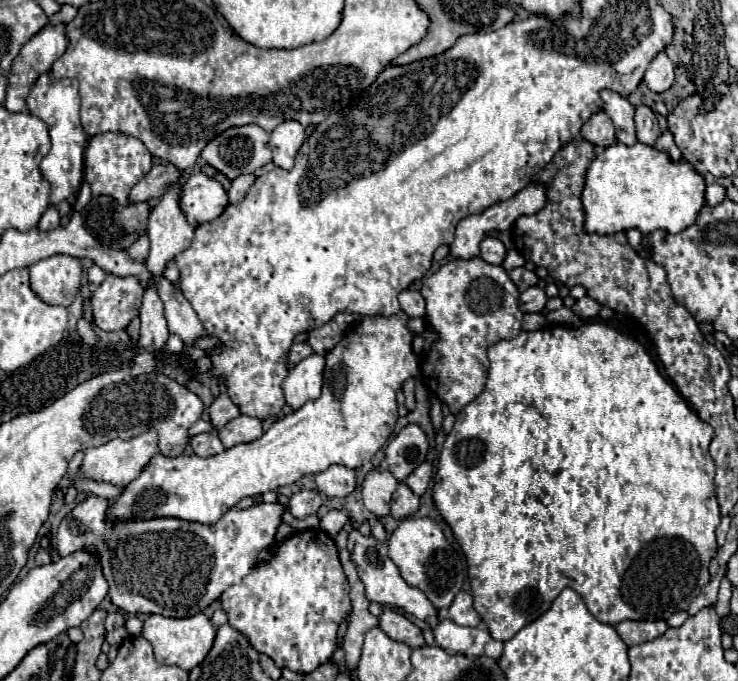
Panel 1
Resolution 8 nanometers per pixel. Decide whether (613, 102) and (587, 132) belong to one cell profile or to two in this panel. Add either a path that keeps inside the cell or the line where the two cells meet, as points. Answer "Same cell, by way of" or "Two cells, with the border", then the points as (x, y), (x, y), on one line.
Two cells, with the border (602, 110), (604, 110), (604, 113), (606, 113), (606, 115), (610, 117), (612, 123), (614, 124), (617, 142)

